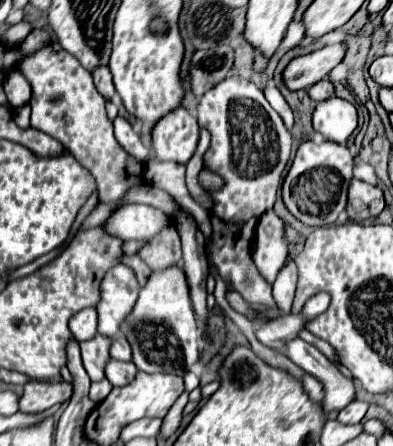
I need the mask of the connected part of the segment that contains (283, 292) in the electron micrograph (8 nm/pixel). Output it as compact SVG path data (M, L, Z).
M288 263L276 277L274 281L274 301L276 305L288 313L290 307L292 307L292 301L294 301L294 291L296 291L296 265L294 263Z

